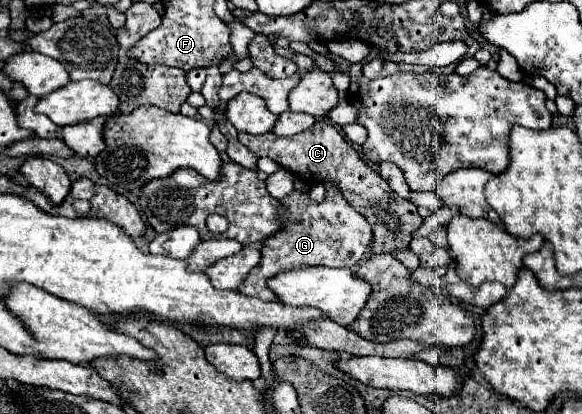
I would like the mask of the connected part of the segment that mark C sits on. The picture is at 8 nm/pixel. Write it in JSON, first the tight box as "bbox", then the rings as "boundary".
{"bbox":[238,120,422,256],"boundary":[[[316,120],[310,130],[304,130],[296,136],[282,138],[272,132],[252,136],[252,134],[240,132],[238,140],[248,150],[252,150],[258,158],[268,156],[282,168],[294,172],[296,176],[302,176],[306,184],[324,182],[324,180],[334,182],[340,188],[342,196],[350,202],[350,206],[354,206],[372,226],[372,230],[374,230],[372,256],[392,252],[394,248],[408,248],[408,244],[412,240],[412,232],[422,224],[422,218],[420,218],[416,206],[404,198],[394,196],[394,192],[390,192],[390,186],[386,184],[386,180],[382,180],[382,176],[378,176],[378,172],[374,172],[360,158],[360,154],[352,148],[352,144],[348,144],[348,140],[340,134],[340,130],[324,120]]]}

